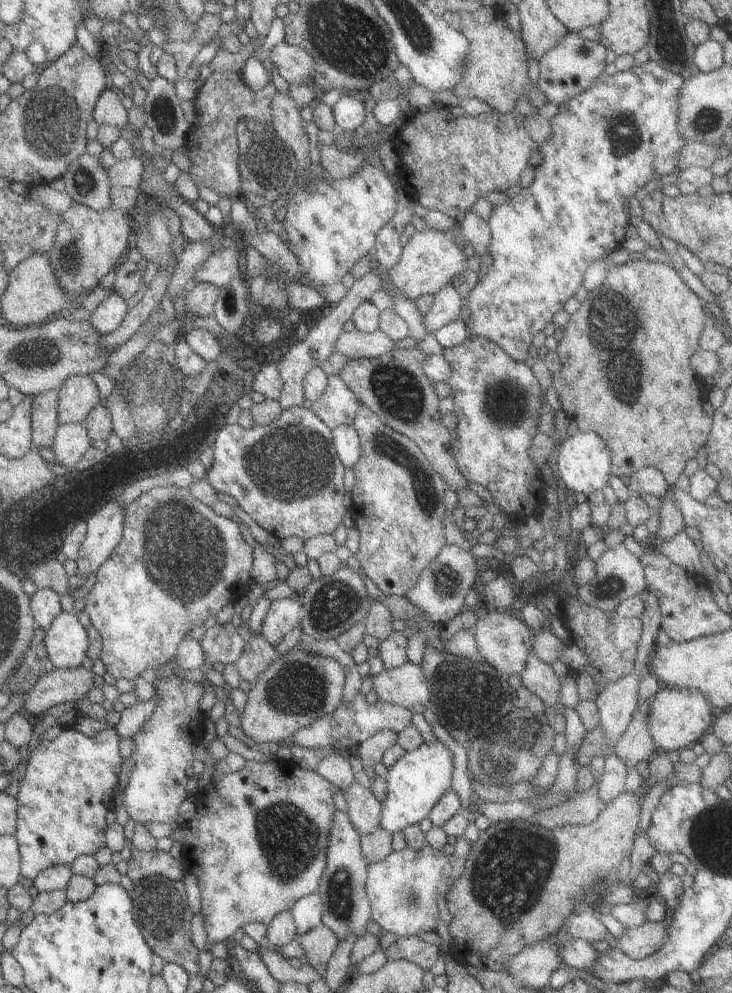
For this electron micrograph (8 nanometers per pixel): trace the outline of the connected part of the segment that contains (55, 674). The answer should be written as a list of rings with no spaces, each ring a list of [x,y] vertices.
[[[82,667],[71,669],[53,668],[41,676],[31,689],[23,694],[21,710],[37,716],[45,714],[53,705],[64,702],[75,704],[82,700],[93,687],[94,674]]]

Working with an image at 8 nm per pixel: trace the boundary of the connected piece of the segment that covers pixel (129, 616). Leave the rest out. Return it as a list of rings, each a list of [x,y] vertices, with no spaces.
[[[154,487],[143,492],[124,506],[123,519],[120,542],[97,568],[95,584],[84,597],[84,611],[100,637],[98,659],[115,681],[134,680],[145,668],[163,667],[174,658],[187,630],[215,617],[223,606],[244,595],[253,553],[241,537],[235,518],[213,513],[185,487]]]

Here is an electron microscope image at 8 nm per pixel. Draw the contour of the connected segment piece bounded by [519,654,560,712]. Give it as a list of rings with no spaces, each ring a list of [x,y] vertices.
[[[529,654],[519,678],[521,685],[542,703],[543,712],[556,706],[560,684],[549,663]]]

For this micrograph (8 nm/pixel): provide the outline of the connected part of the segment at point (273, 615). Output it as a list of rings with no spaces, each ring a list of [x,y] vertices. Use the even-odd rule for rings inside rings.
[[[297,597],[281,598],[270,602],[258,634],[275,646],[302,620],[304,609]]]

